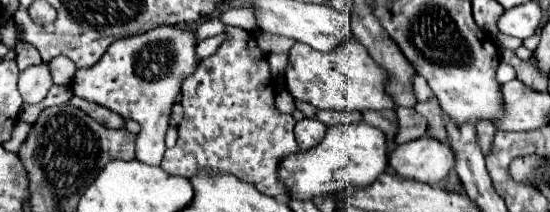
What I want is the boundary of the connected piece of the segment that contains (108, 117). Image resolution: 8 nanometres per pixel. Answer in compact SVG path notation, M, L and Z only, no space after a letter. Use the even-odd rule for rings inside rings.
M72 97L72 105L74 107L80 107L84 109L84 113L88 113L92 119L96 119L98 123L106 125L106 127L114 127L114 129L122 129L124 127L124 119L120 115L116 115L114 111L106 109L106 107L100 107L100 105L94 105L86 99L80 99L80 97Z

